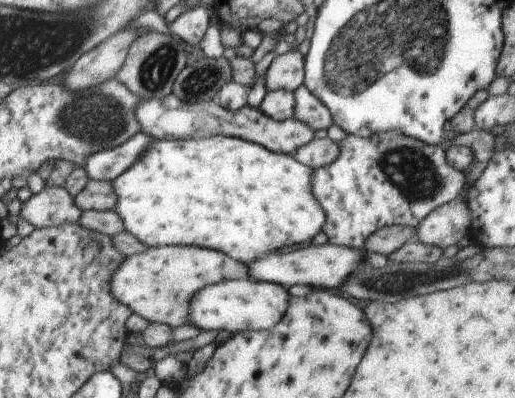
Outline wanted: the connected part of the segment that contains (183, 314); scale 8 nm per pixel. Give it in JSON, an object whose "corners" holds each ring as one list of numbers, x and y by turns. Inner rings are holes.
{"corners":[[169,245,150,247,145,252,128,256,113,273,110,290,133,313,146,318,150,323,163,323,176,329,188,324,190,302,197,291,209,285,249,276,245,263,221,251,195,245]]}

